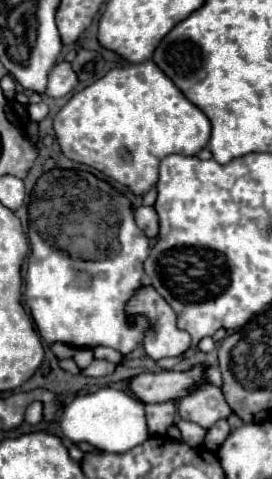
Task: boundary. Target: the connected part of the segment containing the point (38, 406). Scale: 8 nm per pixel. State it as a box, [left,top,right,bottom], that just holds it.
[25,402,43,426]

